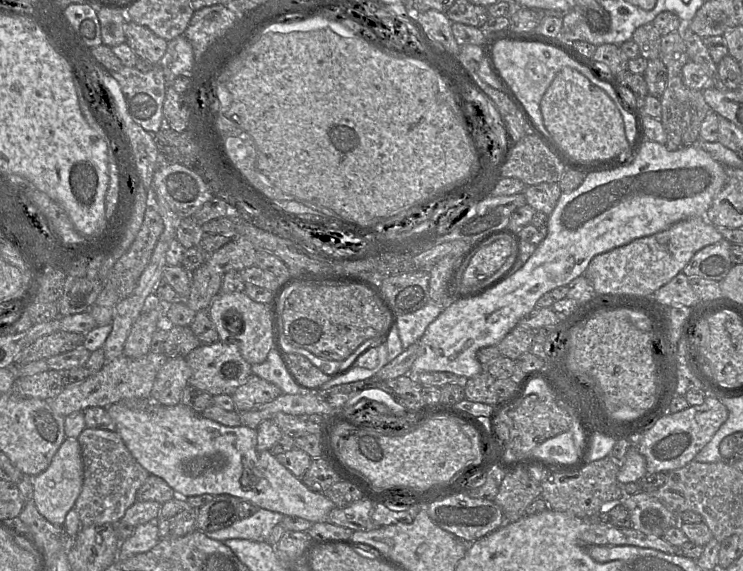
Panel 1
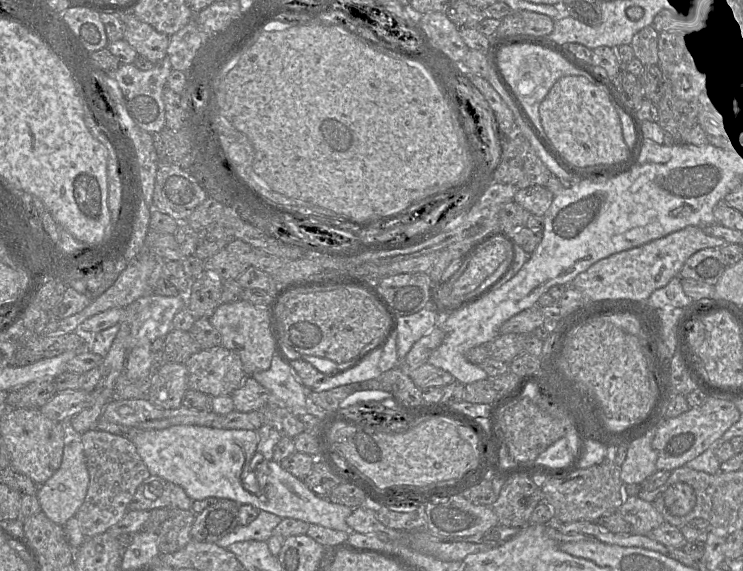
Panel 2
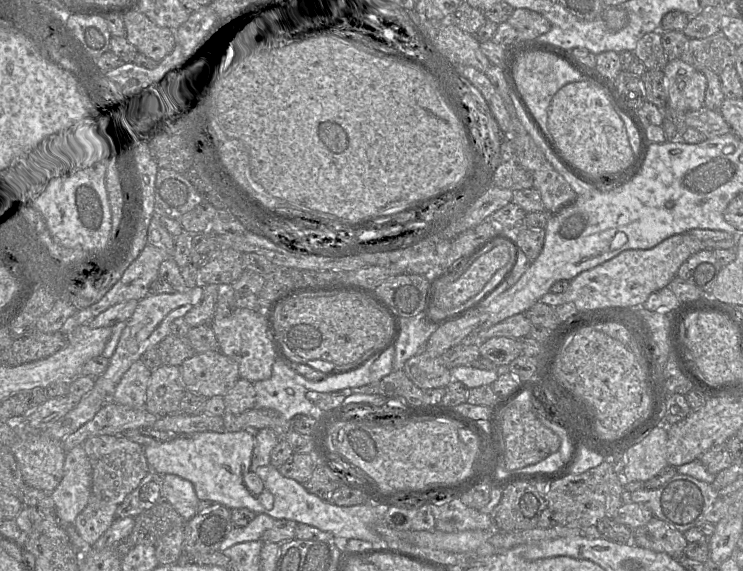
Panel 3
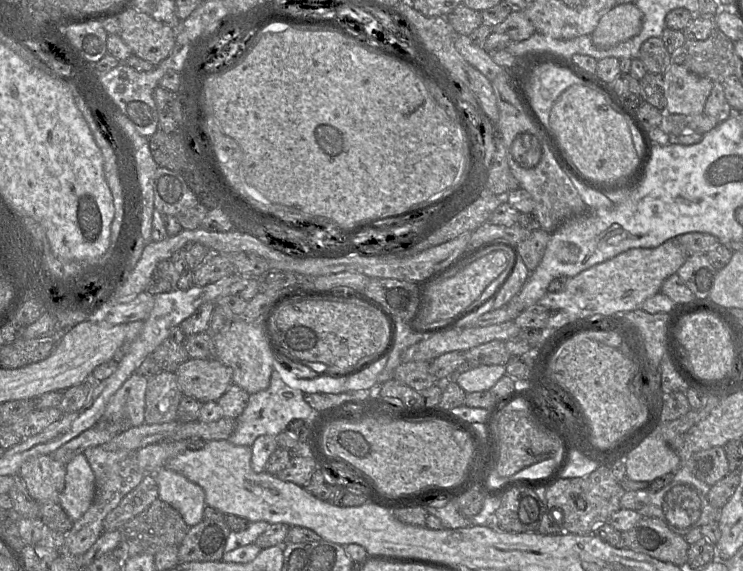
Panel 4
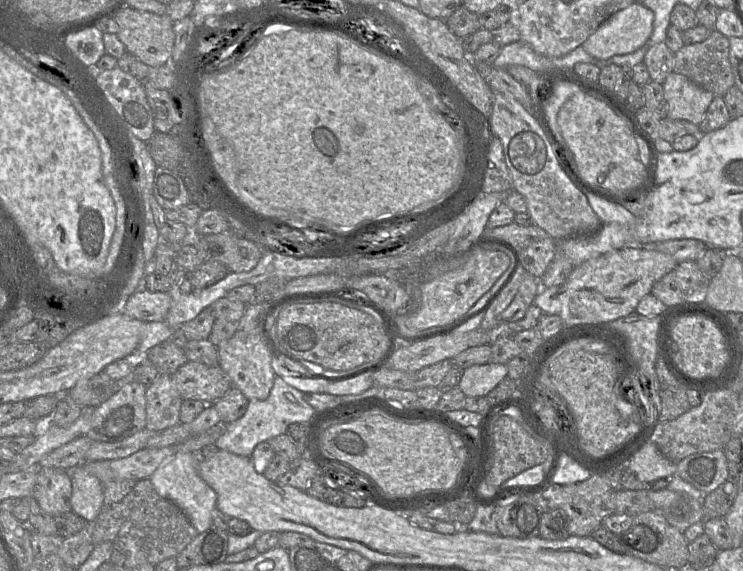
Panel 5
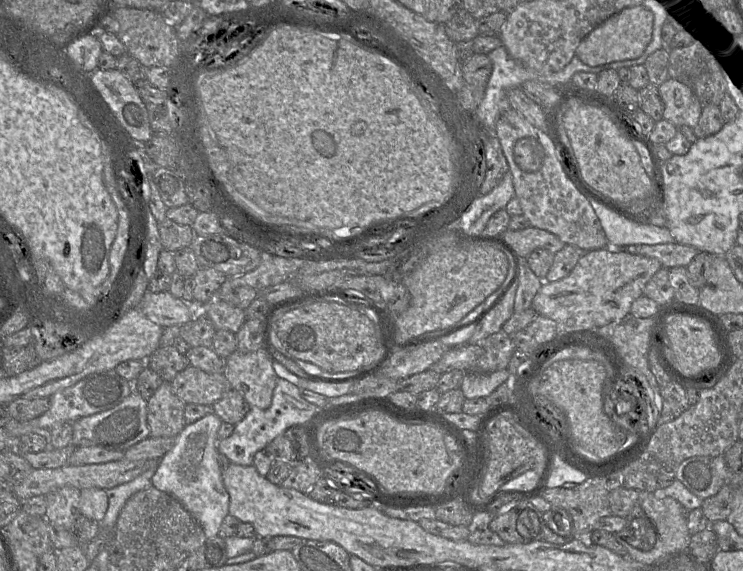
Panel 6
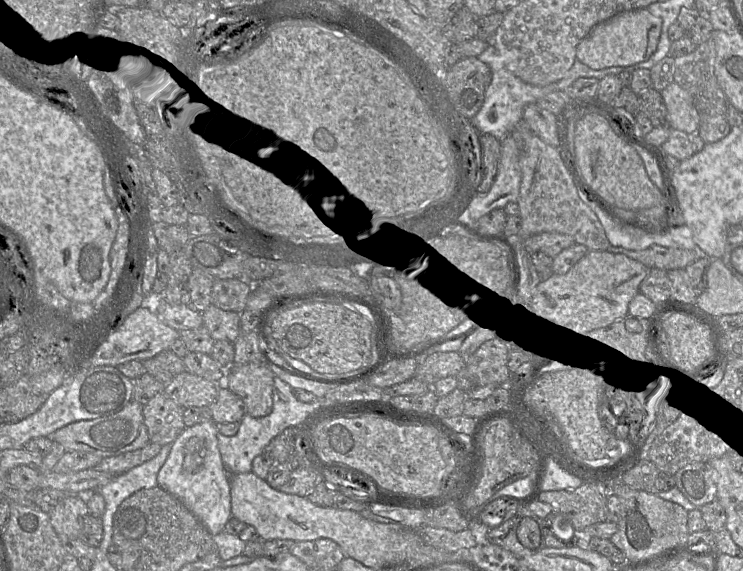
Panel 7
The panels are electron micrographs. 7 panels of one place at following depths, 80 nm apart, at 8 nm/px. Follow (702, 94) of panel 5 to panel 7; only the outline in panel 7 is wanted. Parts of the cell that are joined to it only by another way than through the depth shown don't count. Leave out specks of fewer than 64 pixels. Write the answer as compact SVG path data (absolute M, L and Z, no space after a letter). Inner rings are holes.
M675 82L669 84L661 92L666 107L666 124L670 129L686 134L697 133L700 117L691 95Z

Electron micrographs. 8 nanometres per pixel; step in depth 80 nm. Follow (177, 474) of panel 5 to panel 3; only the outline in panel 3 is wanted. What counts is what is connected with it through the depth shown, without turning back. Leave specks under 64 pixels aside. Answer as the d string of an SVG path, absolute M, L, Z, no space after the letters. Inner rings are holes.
M177 475L163 476L163 499L185 520L191 520L197 515L199 499L193 484Z

